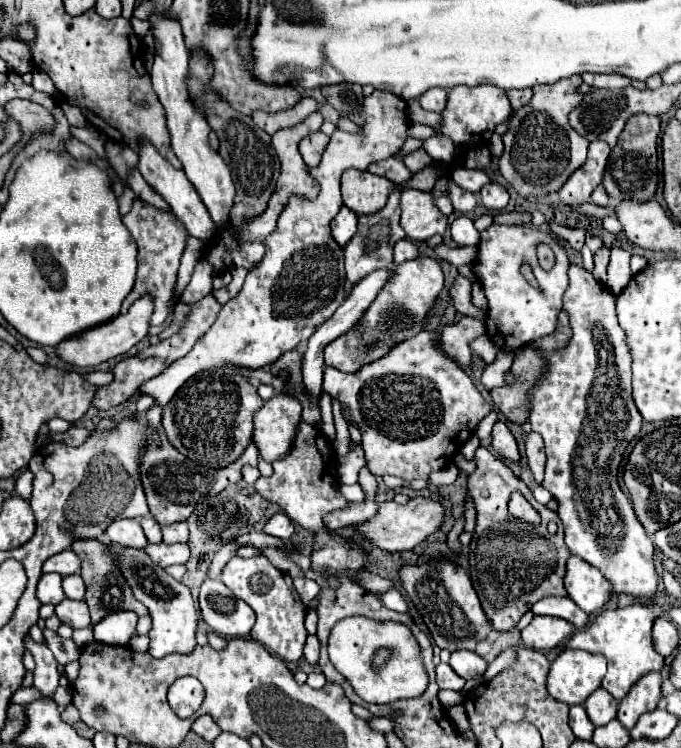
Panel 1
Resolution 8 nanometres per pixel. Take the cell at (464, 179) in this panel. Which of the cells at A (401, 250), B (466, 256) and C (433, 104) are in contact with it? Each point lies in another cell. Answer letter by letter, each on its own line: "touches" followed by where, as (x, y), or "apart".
A: apart
B: apart
C: apart

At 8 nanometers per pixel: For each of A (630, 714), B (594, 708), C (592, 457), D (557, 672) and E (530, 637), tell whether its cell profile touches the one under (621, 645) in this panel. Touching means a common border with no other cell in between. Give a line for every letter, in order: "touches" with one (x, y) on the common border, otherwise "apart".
A: touches (636, 681)
B: touches (609, 693)
C: touches (643, 600)
D: touches (595, 653)
E: touches (570, 637)

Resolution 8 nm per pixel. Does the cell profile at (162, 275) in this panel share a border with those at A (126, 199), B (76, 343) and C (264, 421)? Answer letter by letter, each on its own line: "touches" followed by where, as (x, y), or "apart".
A: touches (130, 207)
B: touches (138, 299)
C: apart

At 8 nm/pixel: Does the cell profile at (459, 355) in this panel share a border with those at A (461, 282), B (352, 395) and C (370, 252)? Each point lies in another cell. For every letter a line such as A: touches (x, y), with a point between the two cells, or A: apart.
A: touches (476, 317)
B: touches (447, 354)
C: apart

